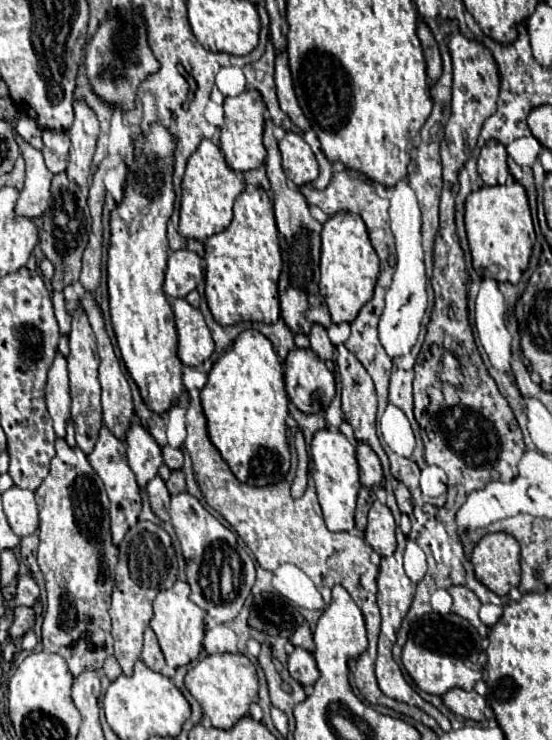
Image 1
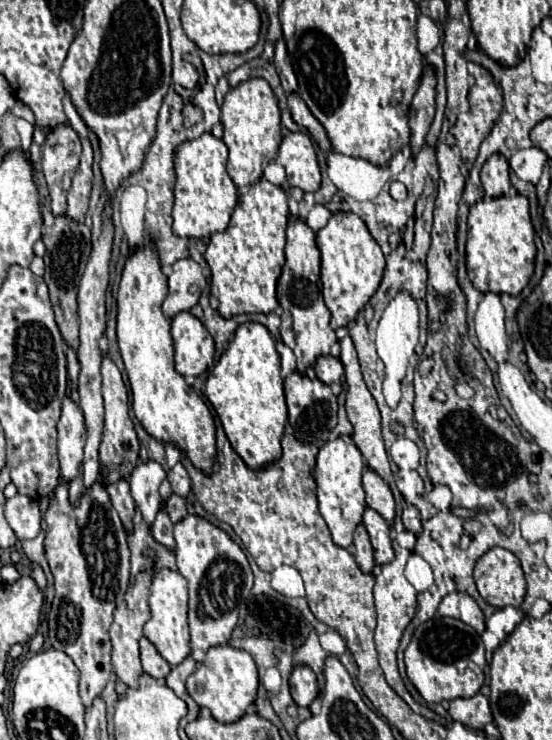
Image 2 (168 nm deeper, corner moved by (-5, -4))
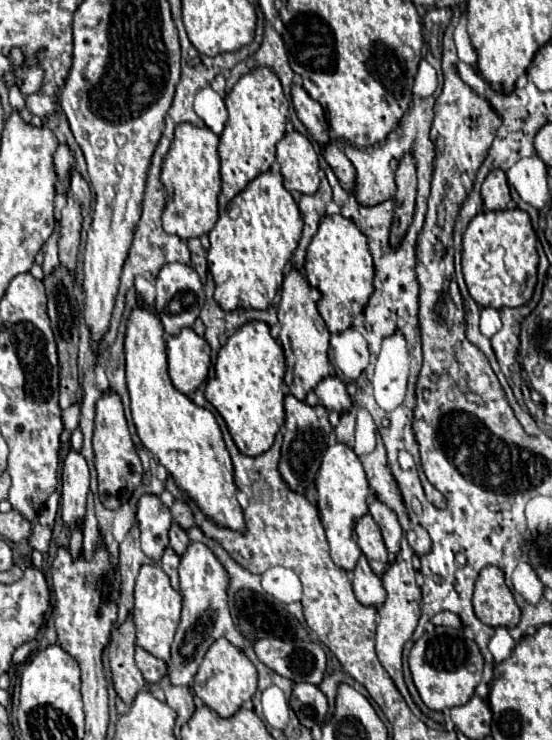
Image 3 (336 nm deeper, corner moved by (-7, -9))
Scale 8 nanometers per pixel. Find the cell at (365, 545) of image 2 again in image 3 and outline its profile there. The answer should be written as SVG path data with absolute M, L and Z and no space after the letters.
M364 553L360 555L354 571L352 571L352 585L354 585L354 595L360 603L364 605L380 605L380 601L384 601L384 585L382 579L370 569L368 559L364 557Z

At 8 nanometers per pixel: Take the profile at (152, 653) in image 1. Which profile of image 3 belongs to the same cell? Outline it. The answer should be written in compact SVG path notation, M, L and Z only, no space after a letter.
M142 647L136 649L136 665L138 665L138 669L142 671L142 675L148 683L160 683L162 677L166 675L166 669L168 669L162 659L150 655Z

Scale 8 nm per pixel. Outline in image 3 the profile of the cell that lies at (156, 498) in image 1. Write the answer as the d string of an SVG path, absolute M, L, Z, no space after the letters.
M168 545L166 551L164 551L164 555L162 555L162 559L160 559L160 567L162 567L162 569L166 571L166 575L170 577L174 589L180 587L180 583L178 583L178 561L180 561L180 557L178 557L176 551Z

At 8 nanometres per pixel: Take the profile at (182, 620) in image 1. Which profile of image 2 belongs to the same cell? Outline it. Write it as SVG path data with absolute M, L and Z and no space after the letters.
M168 568L156 570L148 588L148 606L150 606L150 620L144 626L144 636L156 646L160 656L168 660L170 666L178 666L190 654L186 578Z

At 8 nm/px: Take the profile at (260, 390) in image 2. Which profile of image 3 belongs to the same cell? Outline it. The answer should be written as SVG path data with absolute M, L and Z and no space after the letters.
M250 321L228 337L220 349L214 379L206 385L206 399L216 407L228 425L228 431L240 449L248 457L262 455L274 443L276 433L284 425L284 351L282 345L270 335L270 327L264 321Z

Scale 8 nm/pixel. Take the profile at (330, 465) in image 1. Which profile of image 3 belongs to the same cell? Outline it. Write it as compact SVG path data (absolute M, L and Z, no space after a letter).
M334 443L328 447L328 451L322 457L322 465L316 477L316 489L318 489L318 509L320 509L320 519L326 529L326 537L330 543L330 555L340 565L342 569L350 571L354 569L358 557L360 557L360 547L356 543L356 523L362 515L368 513L368 481L364 467L358 459L358 455L344 443Z

